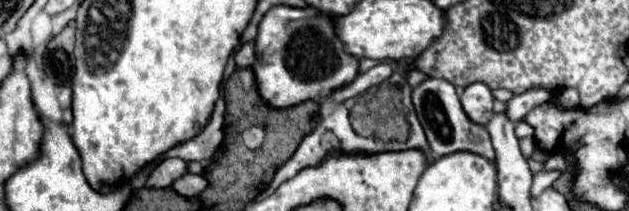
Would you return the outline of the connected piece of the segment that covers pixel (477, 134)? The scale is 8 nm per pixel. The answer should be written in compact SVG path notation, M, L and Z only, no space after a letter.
M426 78L424 82L420 82L412 90L412 102L414 102L416 116L418 116L424 132L426 132L428 144L438 156L446 156L446 154L460 152L460 150L470 150L474 154L482 154L482 156L494 160L494 148L490 144L488 130L484 126L472 122L466 116L462 104L460 104L460 98L456 94L454 84L450 84L448 80Z

